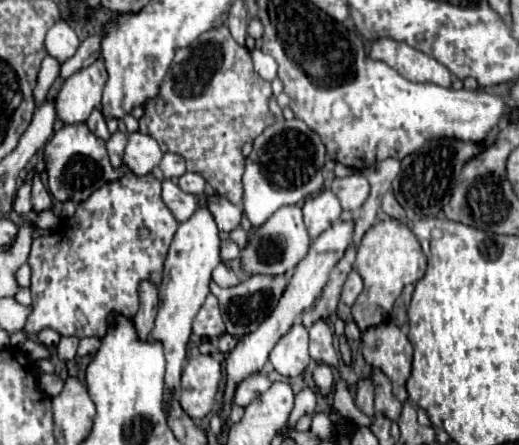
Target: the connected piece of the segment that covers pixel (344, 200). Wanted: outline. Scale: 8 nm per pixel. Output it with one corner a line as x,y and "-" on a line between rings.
356,171
344,179
334,179
332,193
340,199
342,209
358,211
370,193
370,185
368,185
368,179
364,177
364,173

